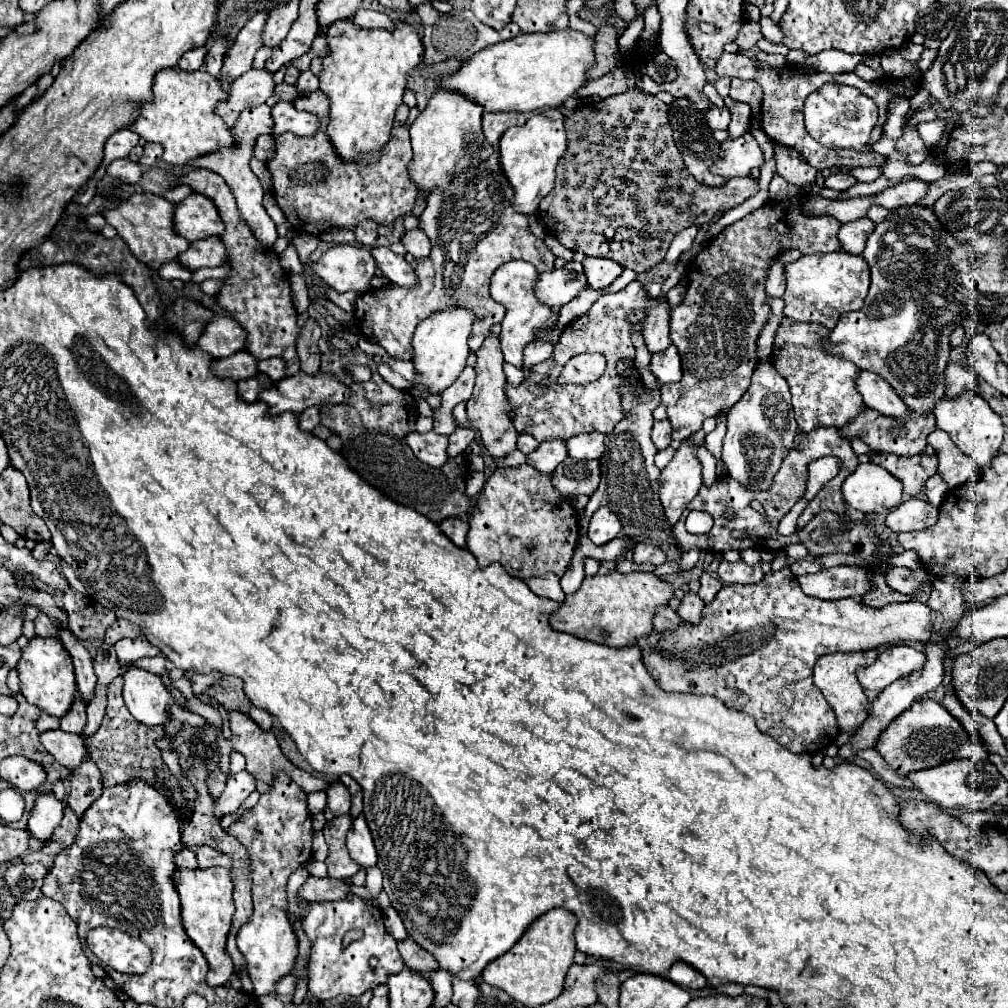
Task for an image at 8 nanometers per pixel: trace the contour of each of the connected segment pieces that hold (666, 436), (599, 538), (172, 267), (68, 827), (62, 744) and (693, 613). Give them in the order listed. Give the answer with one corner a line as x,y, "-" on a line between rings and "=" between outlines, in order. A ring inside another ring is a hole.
656,421
654,423
654,429
652,429
652,441
656,445
658,451
664,451
668,445
670,445
670,433
672,433
672,425
670,421
=
600,507
592,519
590,519
590,527
588,527
588,537
592,543
596,545
604,545
608,541
612,541
614,537
618,537
618,533
622,531
618,517
608,509
608,507
=
170,261
170,263
164,263
160,269
158,269
158,275
166,281
172,281
172,279
180,279
180,281
190,281
192,273
188,269
184,269
178,261
=
66,807
62,823
58,825
58,831
54,831
54,839
50,839
50,843
42,845
42,853
44,855
56,855
62,849
66,849
68,845
72,845
76,831
78,831
78,825
80,825
80,819
=
62,729
40,733
40,743
60,765
64,765
70,771
82,763
86,753
86,747
80,735
70,735
=
688,591
688,593
680,599
678,615
680,615
684,621
698,623
698,621
700,621
700,615
702,615
702,607
704,607
704,601
702,601
694,591

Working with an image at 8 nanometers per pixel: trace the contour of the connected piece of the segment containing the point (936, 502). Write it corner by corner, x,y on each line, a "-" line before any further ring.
934,475
926,481
926,487
924,487
924,493
926,493
926,501
934,507
940,507
942,501
944,501
944,495
946,495
948,487
946,483
940,479
940,475

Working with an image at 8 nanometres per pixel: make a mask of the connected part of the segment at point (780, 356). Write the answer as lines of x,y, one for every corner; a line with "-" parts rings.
782,319
776,331
772,361
790,385
794,415
802,431
812,431
818,427
842,427
864,407
862,395
854,385
860,369
850,361
826,355
822,347
826,335
830,335
830,331
818,323
792,323
790,319

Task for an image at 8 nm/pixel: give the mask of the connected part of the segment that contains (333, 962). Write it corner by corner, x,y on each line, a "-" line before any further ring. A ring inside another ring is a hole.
354,893
340,901
310,903
302,915
302,929
312,943
308,989
318,999
332,999
336,995
358,997
368,989
386,983
390,975
404,969
396,941
384,929
382,911
-
352,929
362,929
364,937
344,945
344,935
-
370,957
378,959
378,965
374,969
368,965

